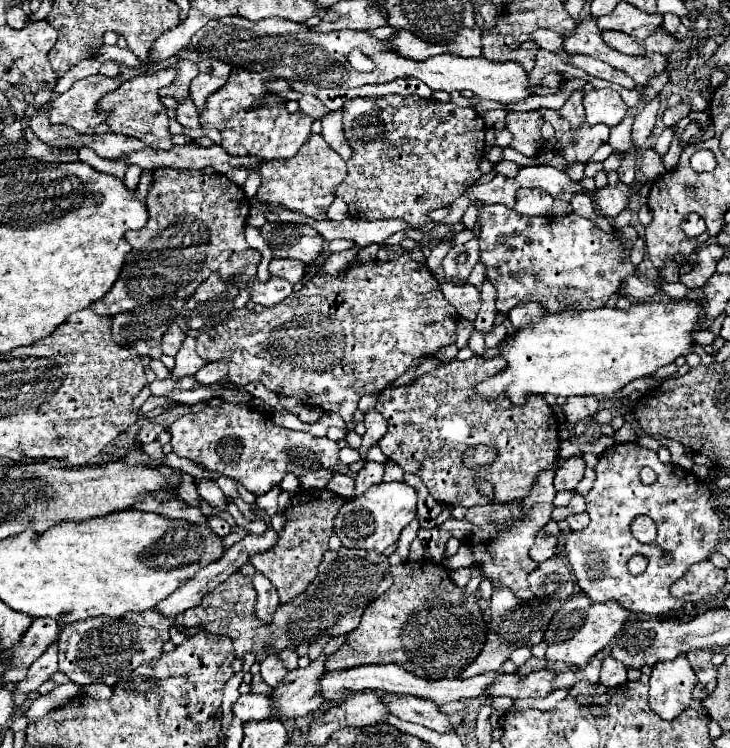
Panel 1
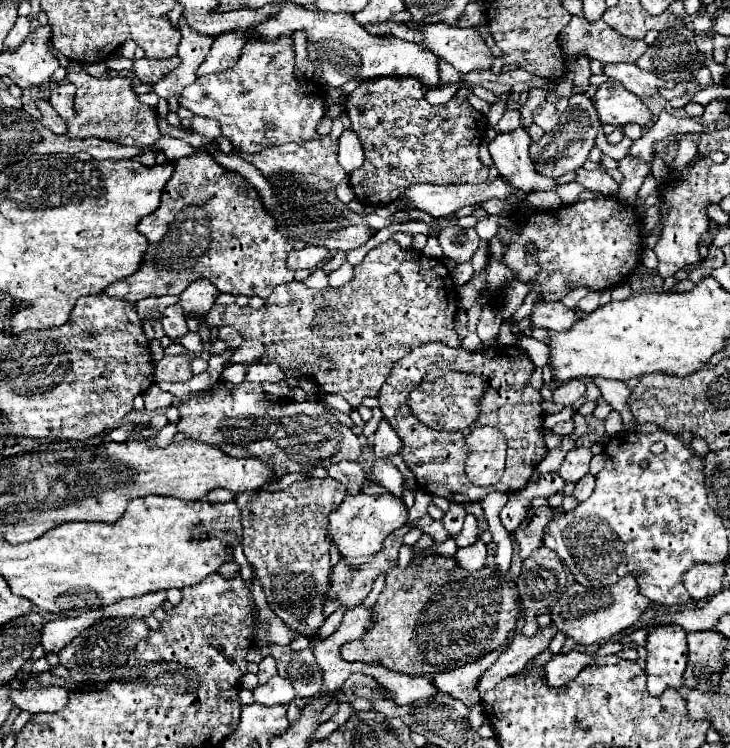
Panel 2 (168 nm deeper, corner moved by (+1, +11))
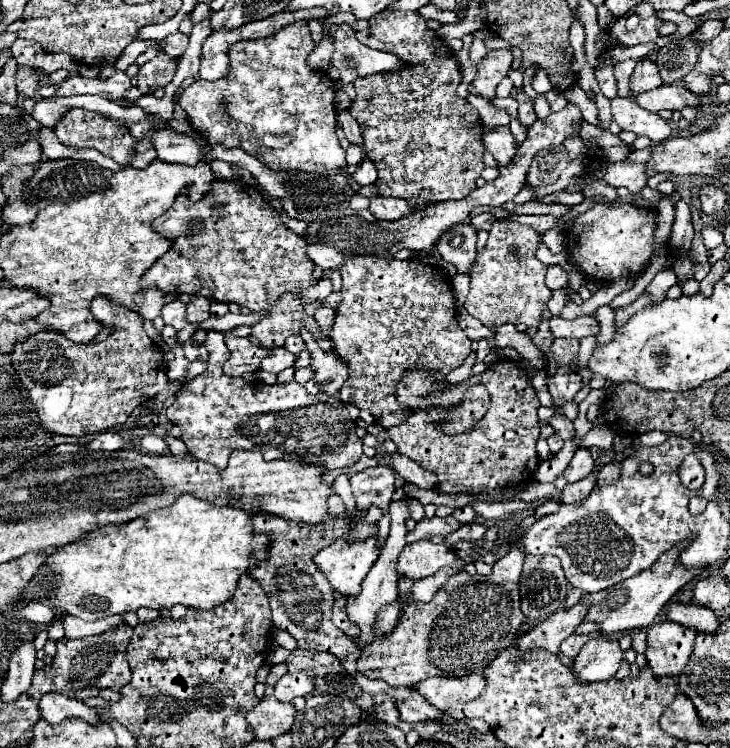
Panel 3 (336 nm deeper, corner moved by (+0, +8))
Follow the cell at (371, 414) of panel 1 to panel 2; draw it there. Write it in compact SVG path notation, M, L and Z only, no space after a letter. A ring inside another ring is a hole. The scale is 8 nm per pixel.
M380 420L378 430L376 430L376 440L374 440L374 454L380 460L388 460L394 454L400 454L402 440L398 434L392 430L392 426L386 424L386 420Z

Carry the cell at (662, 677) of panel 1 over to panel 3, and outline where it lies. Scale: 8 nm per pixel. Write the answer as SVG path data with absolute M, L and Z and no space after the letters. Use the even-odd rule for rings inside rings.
M665 621L651 625L647 633L649 639L645 657L655 677L679 677L693 651L693 639L697 631L673 621Z

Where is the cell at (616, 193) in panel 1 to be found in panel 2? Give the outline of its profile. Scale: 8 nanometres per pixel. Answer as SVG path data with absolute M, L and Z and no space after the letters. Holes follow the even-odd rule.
M626 156L624 160L620 160L620 172L624 174L624 182L620 184L618 198L626 202L634 202L644 178L650 174L650 168L652 168L652 160L644 162L642 158L634 158L634 156Z

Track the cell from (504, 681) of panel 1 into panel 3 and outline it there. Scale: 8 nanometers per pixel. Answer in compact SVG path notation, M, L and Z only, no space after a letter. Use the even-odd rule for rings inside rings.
M599 637L595 641L589 641L579 655L573 659L571 671L577 681L607 681L615 677L619 663L623 659L623 651L617 643L617 639L605 639Z

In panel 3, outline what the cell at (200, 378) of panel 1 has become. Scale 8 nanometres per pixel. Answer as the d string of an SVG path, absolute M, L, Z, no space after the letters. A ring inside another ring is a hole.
M275 347L271 355L265 357L265 361L261 361L261 371L267 373L281 373L287 367L293 367L293 361L297 357L293 353L289 353L285 347Z

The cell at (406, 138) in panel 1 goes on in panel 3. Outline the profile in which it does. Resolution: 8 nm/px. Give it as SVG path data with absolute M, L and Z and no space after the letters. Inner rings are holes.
M381 11L373 19L369 19L369 23L371 27L367 31L357 31L357 39L373 49L391 51L397 57L405 59L409 67L413 67L393 73L369 75L353 83L357 95L353 99L349 113L361 127L365 155L377 167L379 177L375 187L379 195L405 197L415 205L467 197L475 189L475 181L481 177L481 171L485 169L483 165L485 147L481 141L483 125L477 109L471 107L465 99L459 99L455 95L455 89L461 81L461 73L453 51L445 47L445 43L433 33L433 29L427 27L425 19L415 11L407 11L407 13Z

